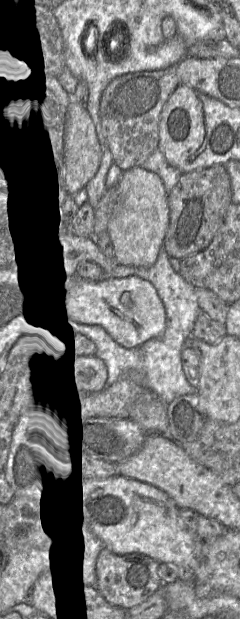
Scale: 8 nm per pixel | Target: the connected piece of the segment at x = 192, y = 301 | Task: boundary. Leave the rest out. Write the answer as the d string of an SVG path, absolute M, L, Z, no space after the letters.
M163 247L152 266L135 267L116 264L109 273L103 274L103 279L128 276L138 276L147 280L157 290L166 311L166 327L161 336L152 338L135 348L128 349L117 343L102 326L83 324L73 319L61 319L57 321L57 325L67 328L71 334L82 333L94 343L96 355L107 366L106 387L118 381L124 374L132 372L133 382L138 382L142 387L150 389L166 404L171 403L176 397L196 394L197 388L188 383L181 362L182 351L186 346L186 342L192 336L195 322L201 312L196 288L172 268L169 256Z

